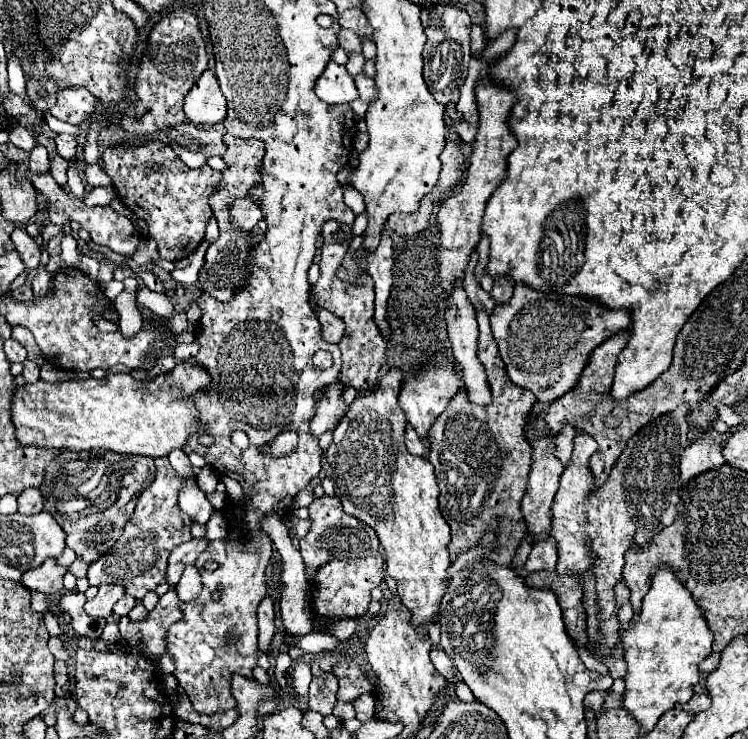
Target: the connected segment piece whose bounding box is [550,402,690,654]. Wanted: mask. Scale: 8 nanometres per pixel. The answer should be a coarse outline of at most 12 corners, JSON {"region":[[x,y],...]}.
{"region":[[690,404],[654,418],[596,486],[574,436],[552,506],[558,574],[590,566],[602,652],[624,554],[670,526]]}

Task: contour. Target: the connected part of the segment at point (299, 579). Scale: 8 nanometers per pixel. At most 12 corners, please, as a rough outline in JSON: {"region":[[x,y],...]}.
{"region":[[286,514],[262,518],[282,558],[280,618],[288,634],[312,632],[308,580]]}

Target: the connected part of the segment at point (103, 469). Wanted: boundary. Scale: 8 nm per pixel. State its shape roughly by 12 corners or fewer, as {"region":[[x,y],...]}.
{"region":[[60,450],[44,510],[94,562],[154,478],[150,456]]}

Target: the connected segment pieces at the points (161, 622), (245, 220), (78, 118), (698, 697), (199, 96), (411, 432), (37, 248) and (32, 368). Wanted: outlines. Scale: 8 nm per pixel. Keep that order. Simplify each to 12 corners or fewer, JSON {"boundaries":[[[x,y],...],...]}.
{"boundaries":[[[170,588],[142,622],[120,618],[122,642],[142,636],[146,656],[160,658],[166,630],[178,622],[178,592]],[[236,200],[230,206],[234,226],[250,232],[264,218],[254,200]],[[84,86],[58,88],[50,114],[82,124],[96,110]],[[694,694],[690,702],[678,706],[682,710],[698,714],[710,708],[712,698]],[[212,70],[192,86],[184,112],[196,124],[226,116],[226,98]],[[406,426],[406,448],[410,454],[428,456],[428,438],[420,438]],[[16,226],[12,242],[20,252],[26,270],[40,264],[42,246]],[[24,362],[22,376],[26,382],[40,380],[40,366]]]}

